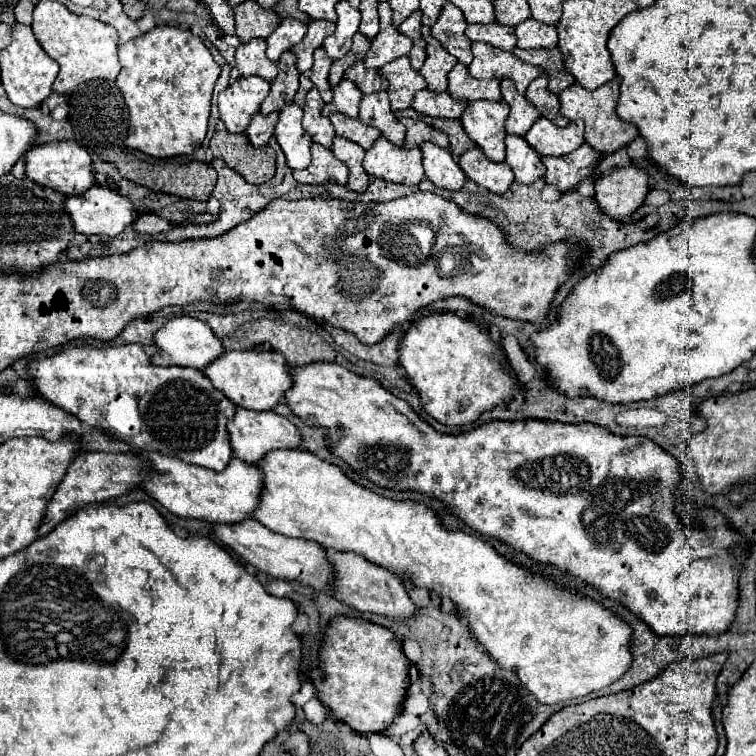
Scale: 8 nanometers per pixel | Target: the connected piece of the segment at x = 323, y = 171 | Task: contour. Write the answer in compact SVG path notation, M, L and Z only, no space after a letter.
M312 143L312 163L310 167L302 169L302 171L294 171L294 179L298 183L326 183L330 179L334 179L336 183L344 185L348 177L348 169L346 165L342 165L342 161L338 161L334 157L334 153L330 153L330 149Z

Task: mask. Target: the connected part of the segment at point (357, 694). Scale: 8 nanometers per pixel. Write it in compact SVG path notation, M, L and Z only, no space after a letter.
M336 617L326 633L326 643L320 651L320 661L326 677L314 681L318 699L336 713L336 717L348 723L358 733L386 733L394 721L402 715L402 703L408 691L408 661L402 651L402 641L396 635L380 625L374 625L364 619Z

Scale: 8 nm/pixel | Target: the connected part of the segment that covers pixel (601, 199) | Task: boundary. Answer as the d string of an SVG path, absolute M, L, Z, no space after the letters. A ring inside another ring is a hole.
M630 165L598 177L594 199L606 215L624 219L644 203L648 191L648 173L640 167Z

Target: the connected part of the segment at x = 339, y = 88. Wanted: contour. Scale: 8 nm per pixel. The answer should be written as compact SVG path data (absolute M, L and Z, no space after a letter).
M342 79L336 87L332 87L332 93L334 93L334 99L324 105L324 115L340 111L348 117L358 117L362 93L358 93L358 87L352 81Z

